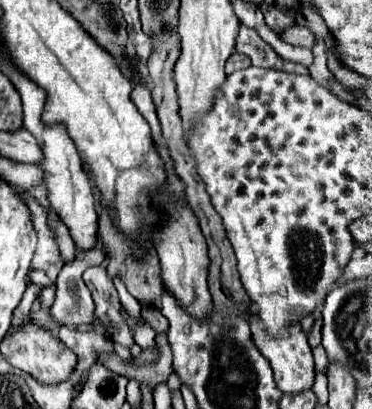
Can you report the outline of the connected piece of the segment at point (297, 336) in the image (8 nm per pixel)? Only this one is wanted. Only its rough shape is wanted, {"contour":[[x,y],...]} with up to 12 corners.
{"contour":[[248,317],[258,351],[270,361],[282,393],[314,383],[314,359],[300,323],[272,337]]}

